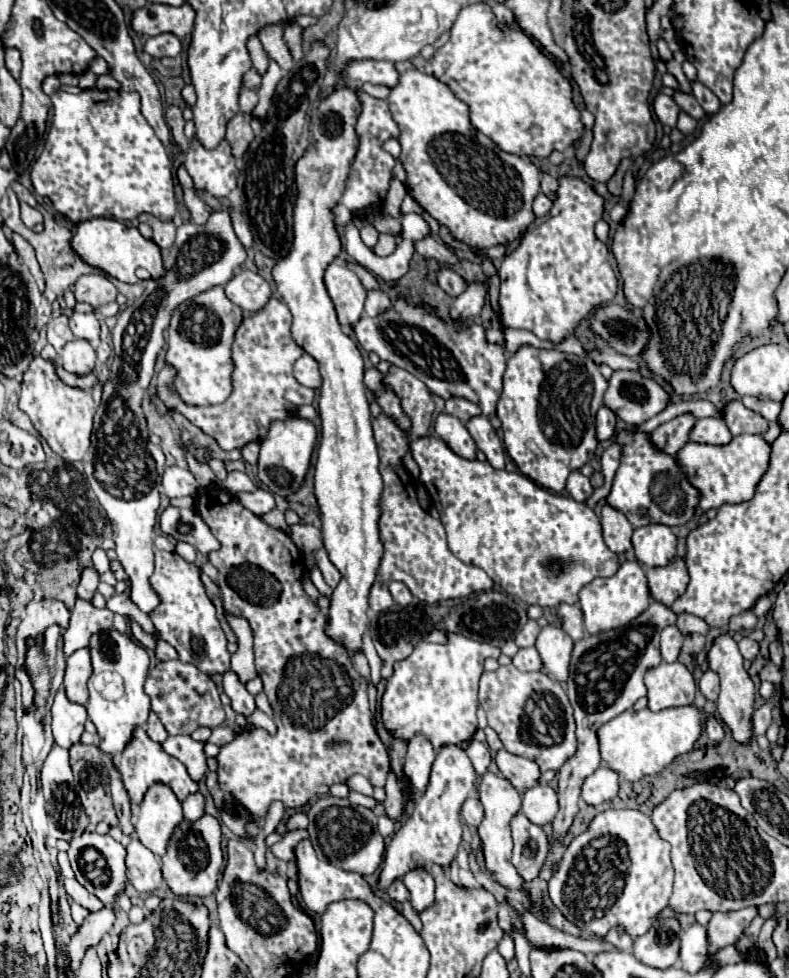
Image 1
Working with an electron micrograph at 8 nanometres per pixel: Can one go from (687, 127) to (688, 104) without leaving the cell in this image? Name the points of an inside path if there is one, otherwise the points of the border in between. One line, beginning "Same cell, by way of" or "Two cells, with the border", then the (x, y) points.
Two cells, with the border (680, 111), (686, 112), (687, 114), (689, 114), (689, 116), (692, 116), (695, 120), (698, 121)

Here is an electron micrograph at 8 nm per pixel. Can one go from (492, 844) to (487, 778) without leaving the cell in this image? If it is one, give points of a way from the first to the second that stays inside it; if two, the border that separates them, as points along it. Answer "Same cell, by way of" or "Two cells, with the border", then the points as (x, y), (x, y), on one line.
Same cell, by way of (494, 789)

